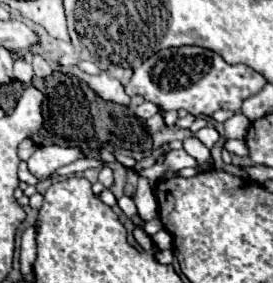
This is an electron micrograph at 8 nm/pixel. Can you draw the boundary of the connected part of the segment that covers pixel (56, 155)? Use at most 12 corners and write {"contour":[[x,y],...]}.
{"contour":[[39,147],[27,161],[31,175],[47,179],[81,159],[81,149]]}

